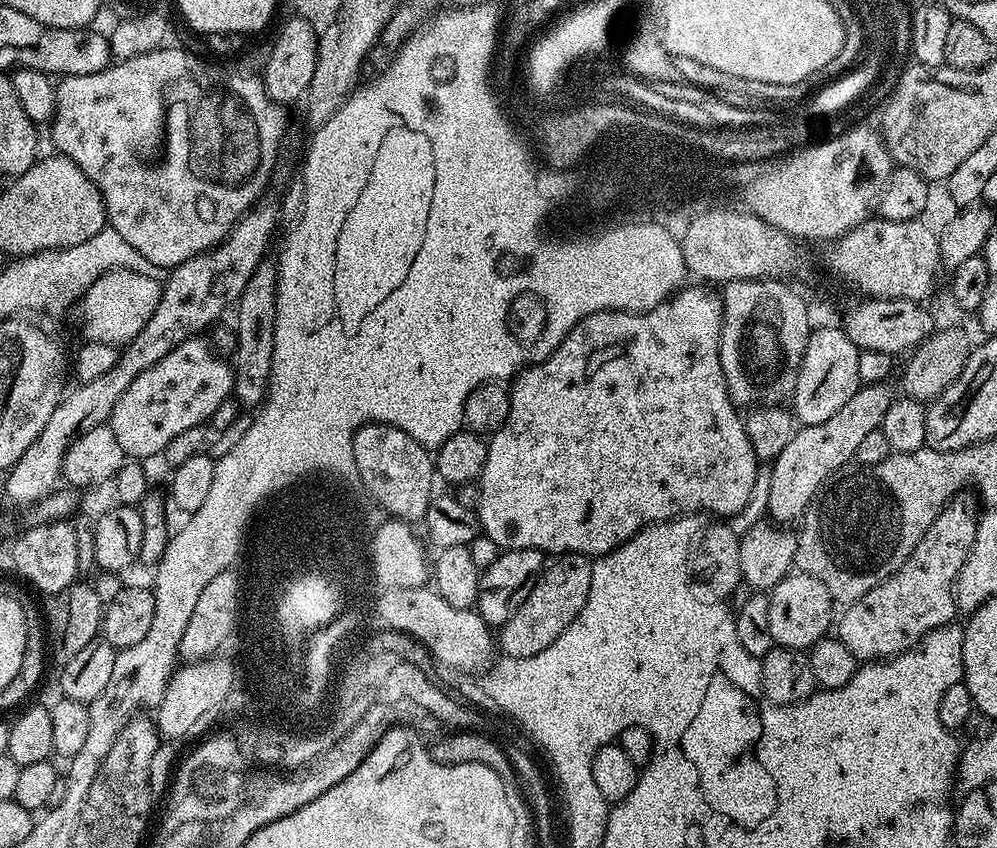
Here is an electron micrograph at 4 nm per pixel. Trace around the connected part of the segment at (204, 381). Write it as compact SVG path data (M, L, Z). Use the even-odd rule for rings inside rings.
M193 338L182 342L162 362L154 362L150 370L142 370L130 386L126 386L126 394L114 402L114 410L110 417L110 426L114 430L114 438L118 438L118 446L122 446L125 457L147 461L147 456L156 456L175 436L196 428L199 424L207 425L214 410L224 399L232 396L232 369L224 364L203 344L203 339Z

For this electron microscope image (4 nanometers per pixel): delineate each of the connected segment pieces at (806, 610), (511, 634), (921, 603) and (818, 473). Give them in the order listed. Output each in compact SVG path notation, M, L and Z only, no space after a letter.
M793 570L767 593L770 614L770 634L773 645L782 648L809 650L820 639L829 635L834 624L834 601L830 590L818 578L799 570Z
M578 552L556 554L545 563L539 578L534 582L530 594L526 594L526 602L514 610L512 617L504 623L498 632L498 648L505 657L513 660L534 658L534 654L542 654L574 618L586 606L586 598L590 594L590 574L592 560Z
M968 495L953 496L948 502L948 507L940 511L938 518L934 518L934 522L930 522L930 530L922 534L918 546L914 546L906 562L902 562L902 566L893 576L888 576L881 584L874 586L874 590L867 592L861 600L847 605L841 616L839 613L838 623L834 628L835 635L848 650L853 652L857 661L879 662L915 649L926 634L930 634L938 626L951 624L957 619L956 579L974 546L978 523L977 497Z
M887 383L870 384L861 387L860 391L854 394L854 398L850 398L850 402L846 402L846 406L842 406L842 410L838 410L838 414L833 414L831 418L826 418L826 422L818 422L817 424L805 424L797 427L793 431L792 437L775 459L770 464L770 490L768 491L768 507L767 515L776 522L788 522L784 520L799 521L804 515L804 511L798 506L802 504L811 504L812 500L806 498L808 490L816 484L822 482L827 484L841 471L843 464L852 464L858 445L866 438L866 434L877 431L883 425L886 418L886 410L890 410L894 393L887 388Z

